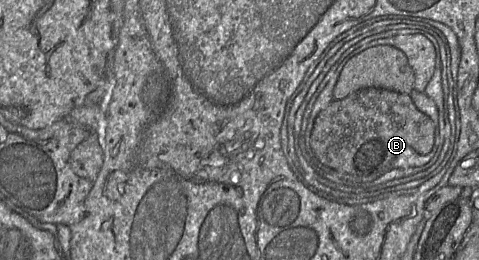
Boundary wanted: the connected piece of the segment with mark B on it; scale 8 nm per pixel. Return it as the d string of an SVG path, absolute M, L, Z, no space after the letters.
M364 88L346 98L332 100L319 113L310 137L310 147L323 165L362 183L370 183L394 168L411 169L408 172L418 173L437 154L434 143L435 125L418 110L410 95L381 88Z

